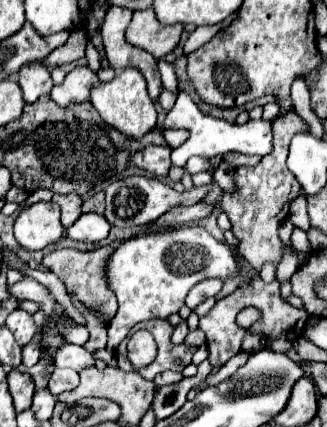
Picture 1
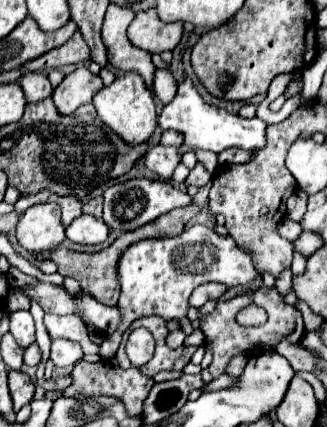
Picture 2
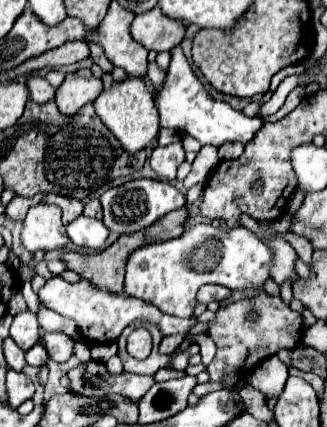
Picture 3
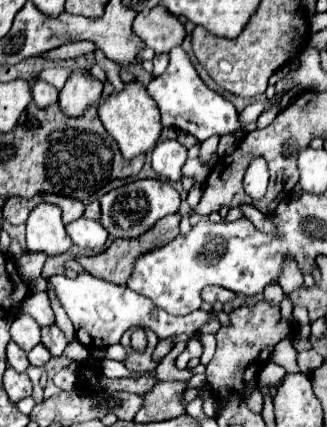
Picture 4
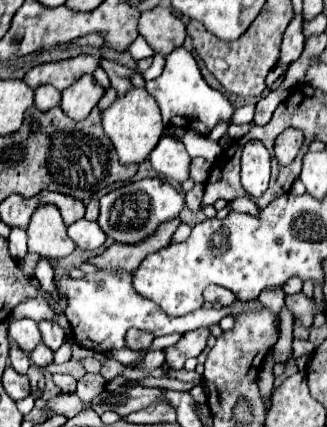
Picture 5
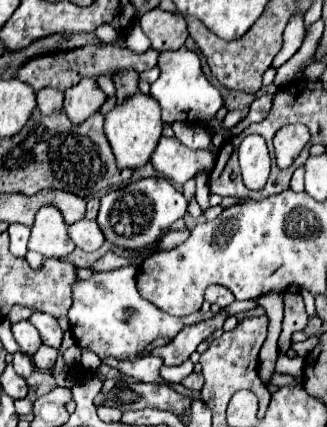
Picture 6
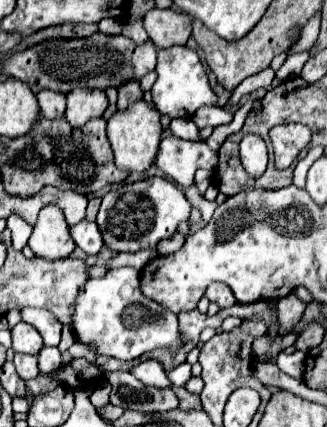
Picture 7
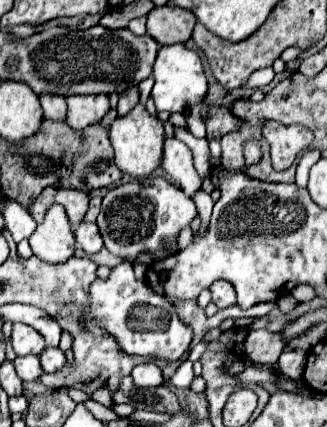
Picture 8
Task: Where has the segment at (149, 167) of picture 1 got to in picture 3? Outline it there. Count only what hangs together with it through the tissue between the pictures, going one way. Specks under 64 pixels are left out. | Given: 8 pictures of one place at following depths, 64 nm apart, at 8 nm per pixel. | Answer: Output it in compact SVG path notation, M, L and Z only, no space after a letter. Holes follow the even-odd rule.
M170 144L170 146L156 146L150 154L150 166L152 170L164 178L174 180L178 166L184 162L184 148L182 144Z

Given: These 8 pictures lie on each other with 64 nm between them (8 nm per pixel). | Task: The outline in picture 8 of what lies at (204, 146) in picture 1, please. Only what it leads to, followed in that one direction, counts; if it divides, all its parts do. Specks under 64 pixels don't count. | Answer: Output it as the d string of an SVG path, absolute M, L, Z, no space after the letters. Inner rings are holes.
M184 44L162 46L154 64L154 88L152 98L158 112L186 112L190 106L200 104L208 92L208 80L204 76L204 68L200 56L194 50L188 50Z

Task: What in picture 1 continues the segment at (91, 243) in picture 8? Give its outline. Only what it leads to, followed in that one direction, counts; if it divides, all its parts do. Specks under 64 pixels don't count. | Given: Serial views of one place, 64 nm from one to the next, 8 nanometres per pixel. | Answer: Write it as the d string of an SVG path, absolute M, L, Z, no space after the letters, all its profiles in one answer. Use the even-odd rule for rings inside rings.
M82 214L76 224L68 228L68 238L80 240L80 242L100 242L106 240L110 232L110 224L100 214Z

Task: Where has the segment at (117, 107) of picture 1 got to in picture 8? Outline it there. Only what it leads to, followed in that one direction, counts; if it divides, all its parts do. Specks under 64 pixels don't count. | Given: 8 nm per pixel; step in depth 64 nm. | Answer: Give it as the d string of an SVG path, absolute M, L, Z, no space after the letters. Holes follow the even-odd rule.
M136 104L126 116L118 116L110 124L110 142L116 152L116 166L134 178L144 178L152 174L162 160L162 144L164 144L164 126L152 116L144 104Z

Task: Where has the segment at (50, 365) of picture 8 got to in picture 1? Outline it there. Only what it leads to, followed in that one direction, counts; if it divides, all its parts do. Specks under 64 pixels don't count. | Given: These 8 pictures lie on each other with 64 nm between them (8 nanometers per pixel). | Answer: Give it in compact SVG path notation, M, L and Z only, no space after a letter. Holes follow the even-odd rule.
M36 342L26 344L26 346L22 348L22 364L24 364L26 368L32 368L32 366L38 364L38 360L40 360L40 348L38 348L38 344L36 344Z

